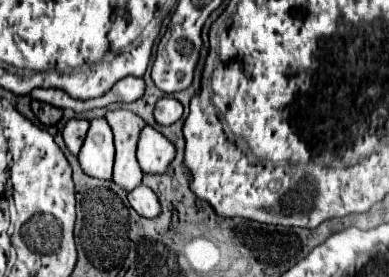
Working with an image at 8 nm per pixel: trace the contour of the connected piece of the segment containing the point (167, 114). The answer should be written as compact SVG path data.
M162 97L162 99L156 103L154 119L156 119L160 125L172 125L172 123L178 121L180 117L182 117L182 105L180 105L180 101L176 101L174 97Z

